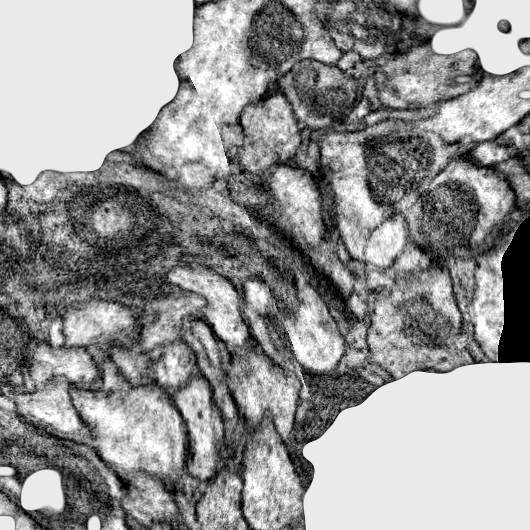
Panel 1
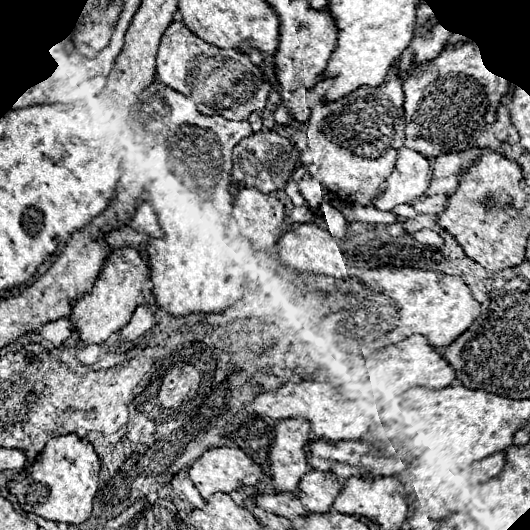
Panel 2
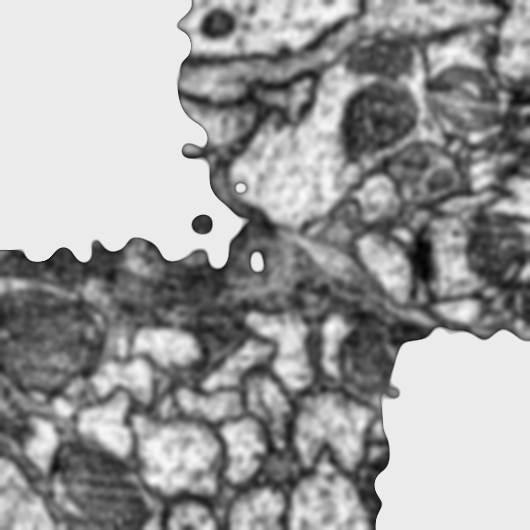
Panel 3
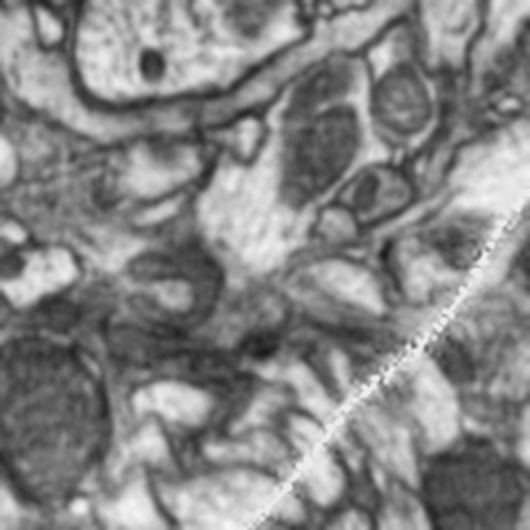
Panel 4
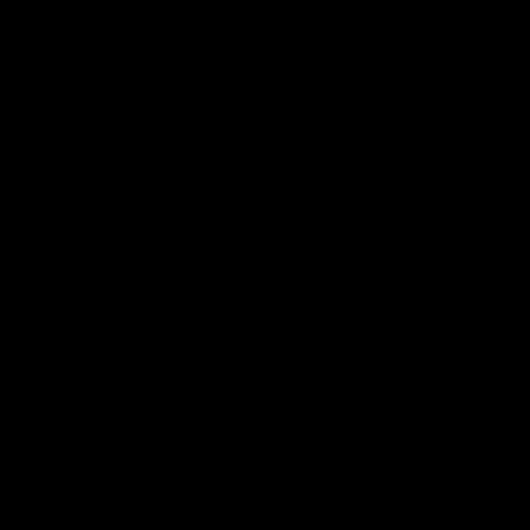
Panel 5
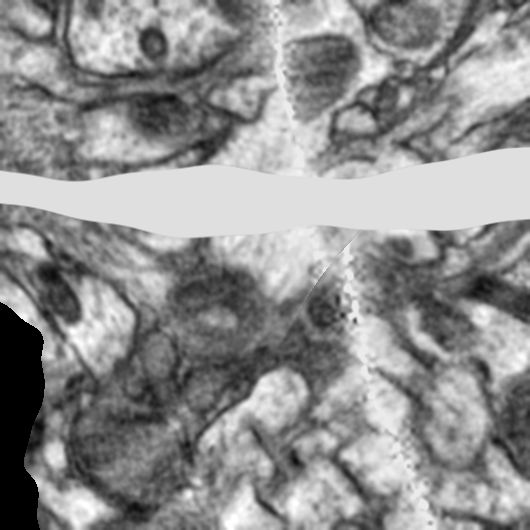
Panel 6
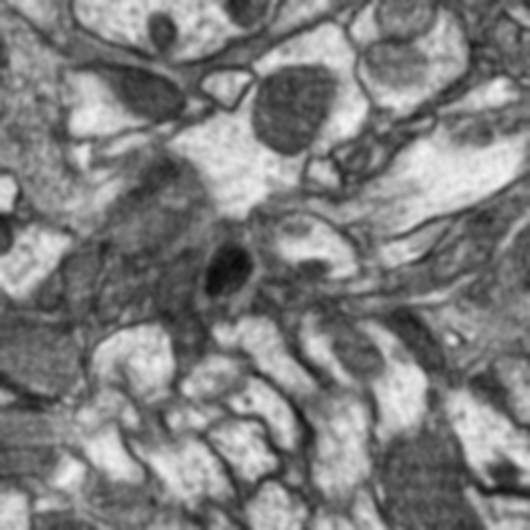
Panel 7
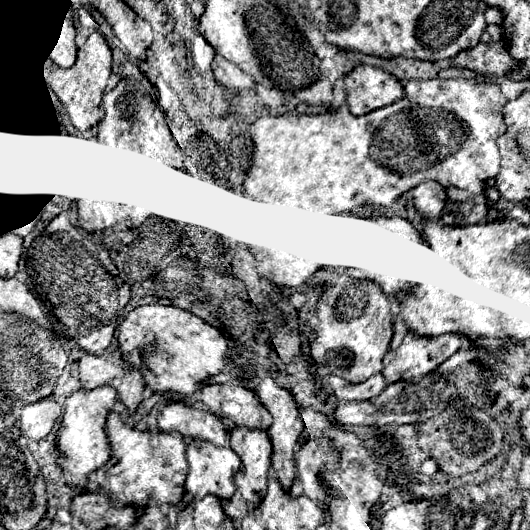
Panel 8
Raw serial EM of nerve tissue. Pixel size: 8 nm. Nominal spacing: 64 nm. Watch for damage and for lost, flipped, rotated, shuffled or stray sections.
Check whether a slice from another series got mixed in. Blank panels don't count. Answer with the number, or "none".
none

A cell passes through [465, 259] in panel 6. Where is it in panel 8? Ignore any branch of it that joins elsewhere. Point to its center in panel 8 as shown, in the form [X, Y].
[369, 390]

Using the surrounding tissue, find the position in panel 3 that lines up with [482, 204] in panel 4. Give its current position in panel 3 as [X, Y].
[521, 212]

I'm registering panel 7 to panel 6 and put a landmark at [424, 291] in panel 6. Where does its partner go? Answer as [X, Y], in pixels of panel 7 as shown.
[330, 300]

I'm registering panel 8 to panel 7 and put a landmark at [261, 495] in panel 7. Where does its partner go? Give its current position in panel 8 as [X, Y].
[201, 506]

